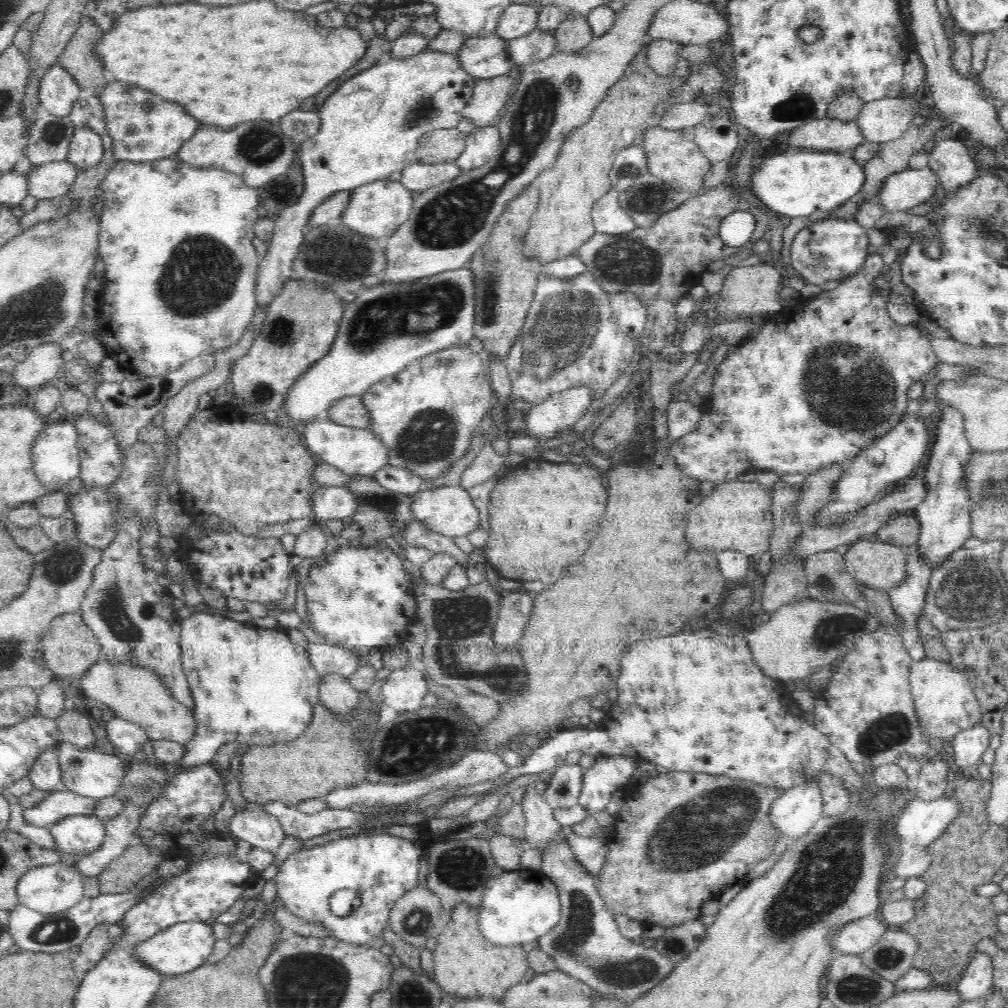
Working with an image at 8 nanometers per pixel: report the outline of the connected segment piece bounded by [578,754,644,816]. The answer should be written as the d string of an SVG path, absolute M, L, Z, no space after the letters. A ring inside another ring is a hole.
M626 755L599 756L594 764L583 772L583 785L578 799L589 815L604 812L612 794L621 785L632 781L632 774L644 767L637 759Z

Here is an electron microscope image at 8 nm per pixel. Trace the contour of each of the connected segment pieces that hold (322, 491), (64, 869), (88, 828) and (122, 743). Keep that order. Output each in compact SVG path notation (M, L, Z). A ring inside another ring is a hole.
M319 486L311 496L313 519L334 520L353 515L358 510L358 497L344 486Z
M56 863L28 870L21 876L16 886L16 894L20 905L42 914L56 914L68 910L84 898L82 873L74 864Z
M93 815L68 816L49 829L61 854L90 853L102 844L106 834L104 822Z
M115 716L106 722L106 739L116 750L133 759L133 755L142 749L144 742L148 742L149 736L136 723Z

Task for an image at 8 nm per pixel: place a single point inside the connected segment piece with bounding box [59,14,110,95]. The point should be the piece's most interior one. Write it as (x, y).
(79, 59)

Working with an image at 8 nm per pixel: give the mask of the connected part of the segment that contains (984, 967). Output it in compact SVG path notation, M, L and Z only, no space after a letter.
M980 951L972 953L956 988L962 1001L973 1001L980 997L986 997L992 992L992 970L994 967L992 967L988 953Z

